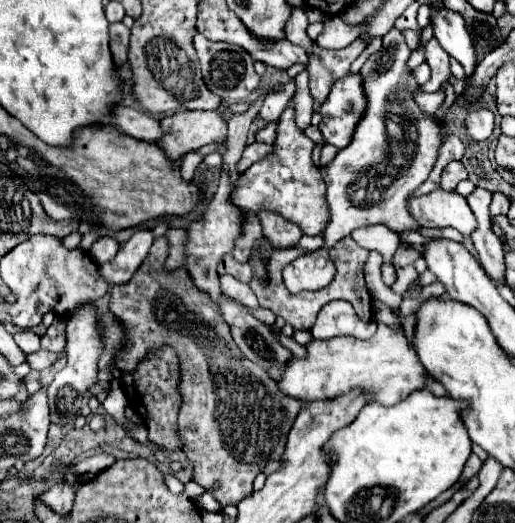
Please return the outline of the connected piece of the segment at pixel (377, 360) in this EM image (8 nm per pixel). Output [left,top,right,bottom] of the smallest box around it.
[278,323,426,405]

